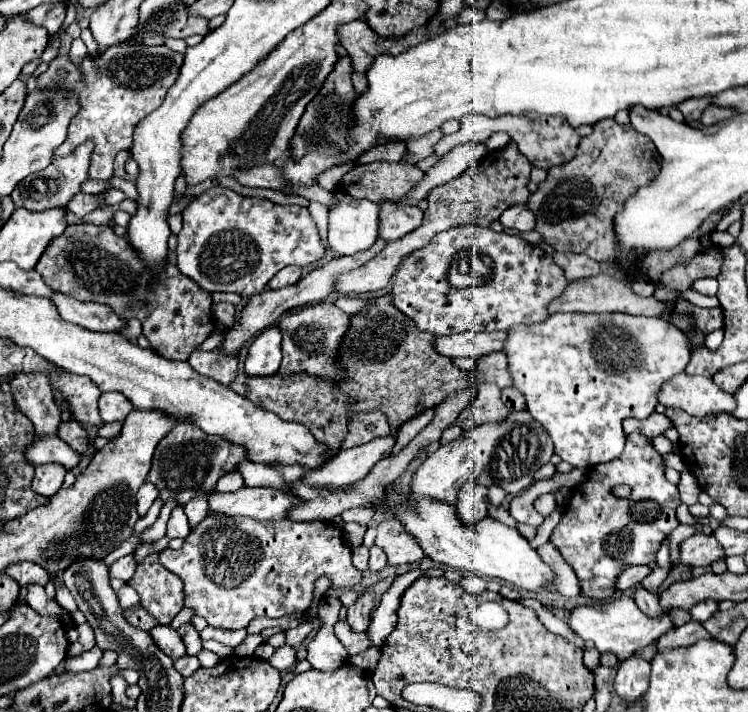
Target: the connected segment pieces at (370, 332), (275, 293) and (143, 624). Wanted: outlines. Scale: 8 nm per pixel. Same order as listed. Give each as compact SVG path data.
M377 296L371 298L361 312L351 314L349 318L349 330L345 332L341 346L337 350L337 364L343 368L343 378L339 378L337 382L327 382L307 372L287 374L287 376L281 376L279 372L273 376L247 376L245 380L247 392L243 396L251 400L255 406L277 414L281 420L303 424L305 428L309 428L309 432L317 442L327 446L327 456L335 456L349 432L351 416L359 412L379 410L387 416L391 430L397 432L401 424L405 424L407 420L443 402L449 396L449 392L471 386L469 372L455 368L449 358L433 352L433 338L435 336L431 336L429 332L421 332L411 318L407 318L401 310L397 310L391 296Z
M379 238L369 250L357 252L357 254L353 254L353 256L337 256L337 258L331 258L331 260L325 262L321 268L311 270L309 274L305 274L301 280L297 280L297 282L291 284L291 286L285 286L285 288L281 288L281 290L271 290L271 288L267 288L267 290L263 290L263 292L251 296L249 302L243 306L241 316L239 316L239 318L235 320L235 324L227 330L223 342L217 346L217 350L221 350L221 352L227 354L227 356L235 356L235 354L239 354L239 350L243 348L243 344L245 344L251 336L263 332L263 328L269 328L283 312L287 312L287 310L291 310L291 308L297 308L297 306L307 306L307 304L321 302L321 300L329 298L329 296L335 292L337 278L339 278L343 272L351 272L351 270L363 266L363 264L369 262L377 252L381 252L381 250L385 248L385 244L387 244L387 242Z
M137 608L135 612L131 612L131 616L125 616L125 618L129 624L143 628L143 630L149 630L149 628L153 628L153 624L157 624L157 620L151 614L143 612L143 608Z

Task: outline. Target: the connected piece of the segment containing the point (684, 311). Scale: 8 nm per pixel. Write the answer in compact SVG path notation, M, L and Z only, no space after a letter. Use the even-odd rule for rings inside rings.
M677 296L671 300L669 322L689 338L691 352L695 352L705 344L705 336L709 332L723 328L723 312L721 308L705 310L705 308L693 306L683 296Z

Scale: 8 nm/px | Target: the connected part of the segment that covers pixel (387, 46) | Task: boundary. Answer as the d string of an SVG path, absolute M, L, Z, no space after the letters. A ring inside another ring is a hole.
M359 18L359 20L353 20L349 24L341 24L337 28L337 34L339 34L339 42L343 44L343 48L347 50L349 58L353 60L353 68L357 72L365 72L373 58L377 54L399 54L423 40L425 38L425 28L417 28L413 30L411 34L399 38L399 40L393 40L393 38L383 38L383 36L377 36L377 32L373 32L369 28L369 24L365 22L365 18Z

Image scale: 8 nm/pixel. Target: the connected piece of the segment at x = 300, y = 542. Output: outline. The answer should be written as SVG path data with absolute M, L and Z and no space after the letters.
M207 516L195 532L189 532L185 544L179 550L163 550L161 564L177 574L185 588L185 606L193 608L195 614L203 616L209 626L215 628L247 628L247 624L257 616L281 618L295 612L307 612L315 598L315 582L321 576L331 580L333 590L353 590L361 584L361 570L351 564L351 548L345 542L343 530L333 522L291 522L291 520L275 520L275 522L259 522L259 520L243 520L229 516Z

